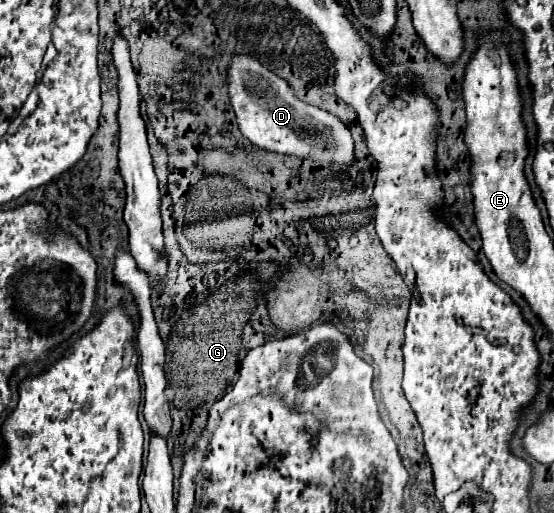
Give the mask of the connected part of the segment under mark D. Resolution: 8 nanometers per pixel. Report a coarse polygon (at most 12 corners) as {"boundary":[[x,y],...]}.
{"boundary":[[256,57],[228,67],[230,105],[254,145],[354,163],[350,129]]}

